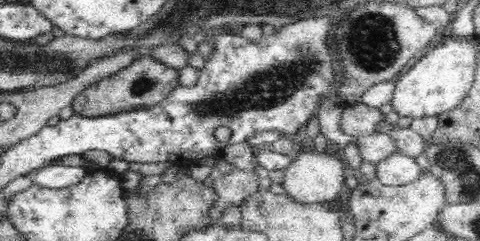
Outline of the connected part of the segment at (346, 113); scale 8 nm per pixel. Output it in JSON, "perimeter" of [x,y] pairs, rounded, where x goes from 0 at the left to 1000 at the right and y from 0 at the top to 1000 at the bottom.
{"perimeter":[[[744,427],[733,440],[717,440],[713,494],[715,548],[738,573],[790,552],[790,519],[802,498],[802,477],[783,448],[775,448],[756,427]]]}

